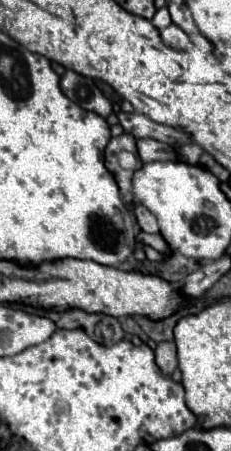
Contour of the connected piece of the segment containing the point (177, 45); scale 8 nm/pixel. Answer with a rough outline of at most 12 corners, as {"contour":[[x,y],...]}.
{"contour":[[177,25],[161,29],[161,41],[173,49],[189,49],[187,37]]}

